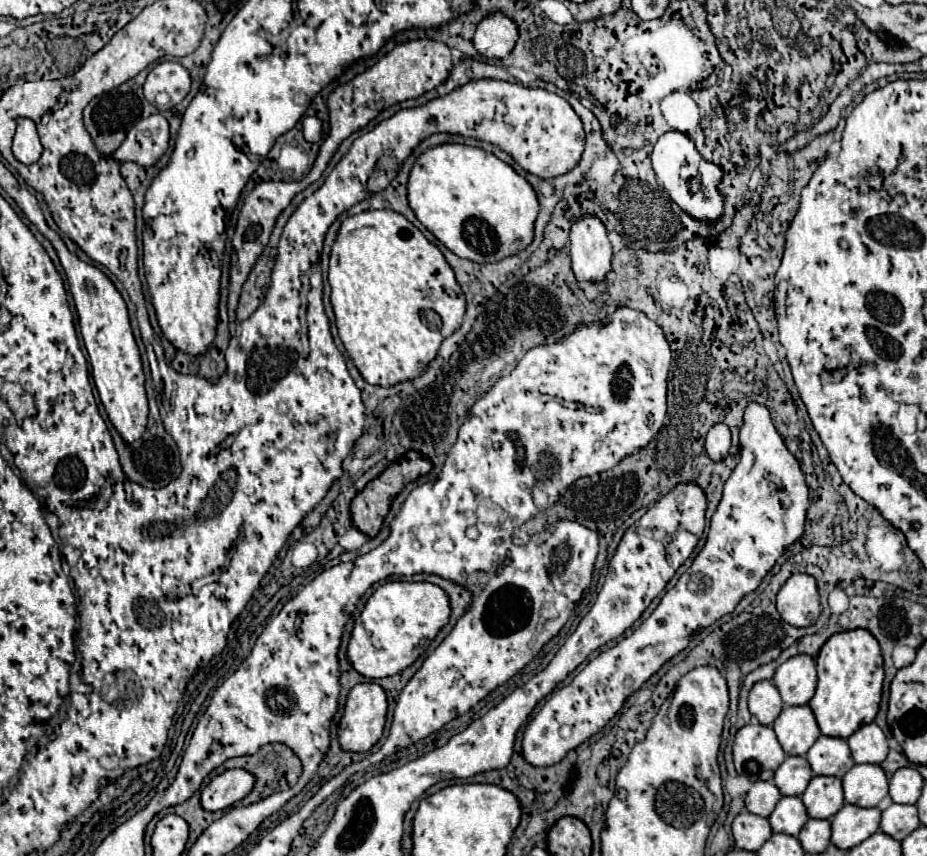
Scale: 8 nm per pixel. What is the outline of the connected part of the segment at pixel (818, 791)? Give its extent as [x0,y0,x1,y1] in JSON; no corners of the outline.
[801,776,845,820]

